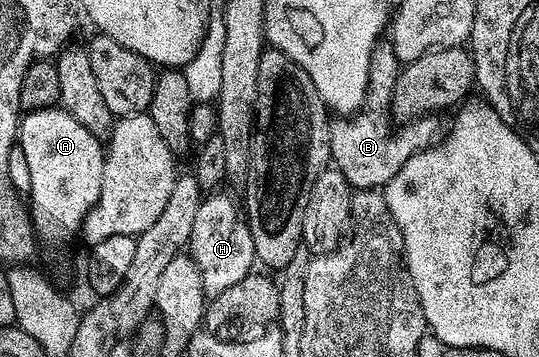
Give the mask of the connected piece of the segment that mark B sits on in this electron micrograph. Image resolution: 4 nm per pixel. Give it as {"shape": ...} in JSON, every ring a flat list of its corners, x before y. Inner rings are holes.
{"shape":[[379,39,370,59,366,101,349,118,335,119,330,125,330,158,351,189,381,189,398,173,400,166,408,162,408,158,437,144,444,135,444,124,442,128,439,117,434,114,403,123,395,132,390,129,390,91,396,86,399,71,400,65,389,39]]}

